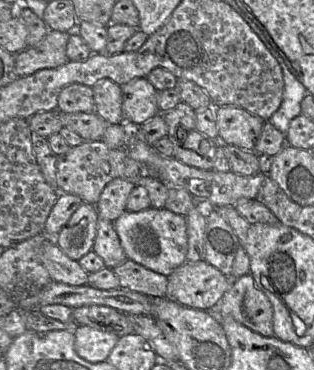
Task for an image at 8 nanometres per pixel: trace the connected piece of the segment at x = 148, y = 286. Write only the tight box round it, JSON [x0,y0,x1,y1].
[113,259,168,298]

